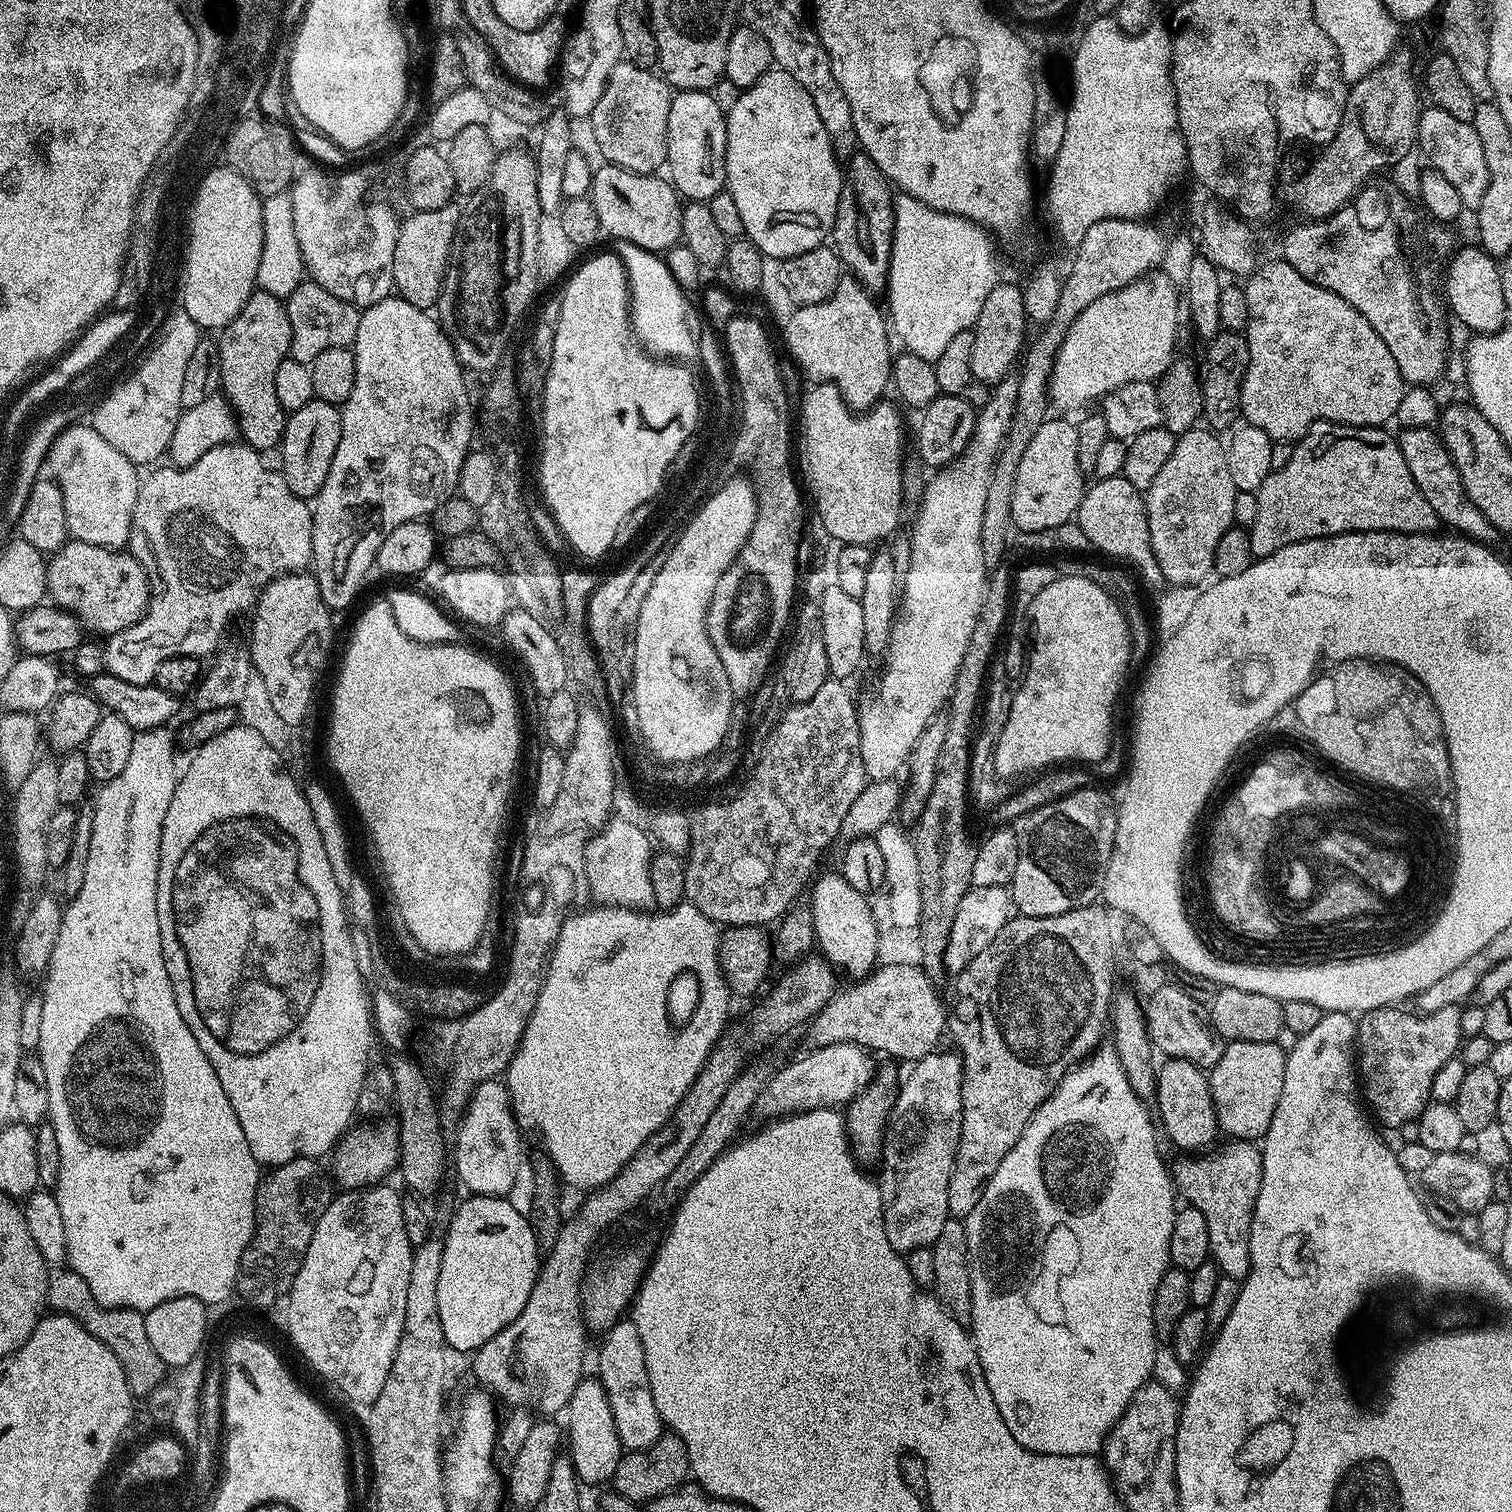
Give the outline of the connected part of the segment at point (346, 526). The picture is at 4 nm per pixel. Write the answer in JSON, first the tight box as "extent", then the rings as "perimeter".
{"extent":[312,294,474,585],"perimeter":[[[393,294],[388,299],[372,304],[363,309],[358,322],[358,334],[354,345],[356,353],[356,377],[354,390],[350,390],[350,398],[340,408],[342,418],[342,438],[338,438],[338,450],[334,450],[334,462],[330,462],[330,474],[326,474],[326,482],[322,490],[314,497],[312,509],[312,548],[324,548],[326,552],[326,566],[332,564],[332,578],[336,580],[357,580],[361,585],[367,581],[368,571],[373,571],[376,555],[386,542],[386,538],[398,526],[411,520],[431,517],[432,512],[440,503],[457,491],[458,474],[462,470],[462,462],[468,457],[472,444],[472,424],[474,428],[474,400],[468,397],[468,388],[464,385],[465,369],[452,349],[448,335],[440,327],[437,317],[429,314],[425,309],[414,306],[410,302],[401,300],[399,295]]]}

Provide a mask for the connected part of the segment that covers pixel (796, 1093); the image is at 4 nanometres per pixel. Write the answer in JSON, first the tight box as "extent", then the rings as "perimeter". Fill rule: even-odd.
{"extent":[755,1044,878,1118],"perimeter":[[[858,1044],[826,1045],[805,1053],[805,1056],[790,1061],[785,1068],[779,1067],[762,1090],[756,1100],[755,1111],[768,1116],[764,1118],[783,1118],[815,1112],[825,1106],[847,1105],[872,1081],[878,1068],[878,1064],[872,1061],[873,1053]]]}

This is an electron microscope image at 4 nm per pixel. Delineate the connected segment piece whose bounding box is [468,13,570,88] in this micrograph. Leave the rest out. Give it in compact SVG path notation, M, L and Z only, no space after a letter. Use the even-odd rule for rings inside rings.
M497 13L493 16L472 16L468 22L482 37L484 45L492 51L492 55L496 57L496 63L511 79L513 76L514 79L521 80L532 88L540 88L548 79L553 79L554 69L561 59L562 49L566 43L566 33L570 28L560 14L549 16L539 28L536 28L536 36L506 26L506 22L502 22L502 18L498 18Z

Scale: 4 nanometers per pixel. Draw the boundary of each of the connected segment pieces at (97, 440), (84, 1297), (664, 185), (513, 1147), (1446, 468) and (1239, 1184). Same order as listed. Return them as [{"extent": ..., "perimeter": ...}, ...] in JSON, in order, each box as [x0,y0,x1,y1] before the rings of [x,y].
[{"extent":[46,422,142,549],"perimeter":[[[77,422],[71,424],[64,433],[52,444],[48,452],[46,468],[51,479],[62,490],[62,502],[66,506],[66,526],[71,539],[81,540],[94,546],[103,548],[123,549],[128,542],[128,535],[132,529],[132,515],[134,514],[134,502],[138,498],[140,481],[142,479],[137,465],[126,458],[126,454],[118,454],[98,430],[94,430],[91,423]]]},{"extent":[48,1270,166,1397],"perimeter":[[[56,1270],[48,1278],[48,1308],[53,1313],[73,1316],[98,1342],[102,1342],[118,1358],[122,1370],[126,1374],[126,1382],[130,1386],[133,1397],[148,1396],[159,1389],[166,1379],[166,1366],[162,1358],[158,1358],[154,1346],[150,1346],[150,1338],[146,1335],[144,1313],[129,1308],[107,1308],[102,1306],[90,1294],[90,1286],[86,1286],[86,1278],[71,1270]]]},{"extent":[590,163,682,253],"perimeter":[[[605,163],[592,173],[590,199],[598,210],[598,222],[605,233],[625,240],[647,252],[667,253],[681,243],[682,200],[675,187],[659,175],[643,176],[616,164]]]},{"extent":[452,1079,522,1196],"perimeter":[[[497,1079],[477,1085],[456,1131],[456,1152],[453,1151],[452,1162],[454,1160],[456,1172],[467,1191],[482,1196],[509,1195],[518,1178],[522,1150],[520,1128],[511,1108],[507,1087]]]},{"extent":[1398,428,1498,546],"perimeter":[[[1405,428],[1399,433],[1398,439],[1402,450],[1402,458],[1406,458],[1406,467],[1410,469],[1410,475],[1414,478],[1414,482],[1418,482],[1418,490],[1422,490],[1422,498],[1426,498],[1426,502],[1430,502],[1430,506],[1434,506],[1434,514],[1440,519],[1441,525],[1447,526],[1449,524],[1452,527],[1449,529],[1453,533],[1467,536],[1469,540],[1477,540],[1480,544],[1489,546],[1495,545],[1494,542],[1498,539],[1497,530],[1484,517],[1482,510],[1478,510],[1478,506],[1474,506],[1474,502],[1470,502],[1470,498],[1462,486],[1462,478],[1446,450],[1444,441],[1440,439],[1439,431],[1432,428]]]},{"extent":[1170,1140,1264,1282],"perimeter":[[[1246,1140],[1228,1142],[1225,1148],[1219,1148],[1207,1154],[1181,1155],[1181,1160],[1171,1165],[1170,1175],[1175,1191],[1206,1218],[1211,1259],[1216,1267],[1223,1275],[1242,1282],[1248,1276],[1248,1235],[1262,1182],[1264,1158],[1261,1149]]]}]

